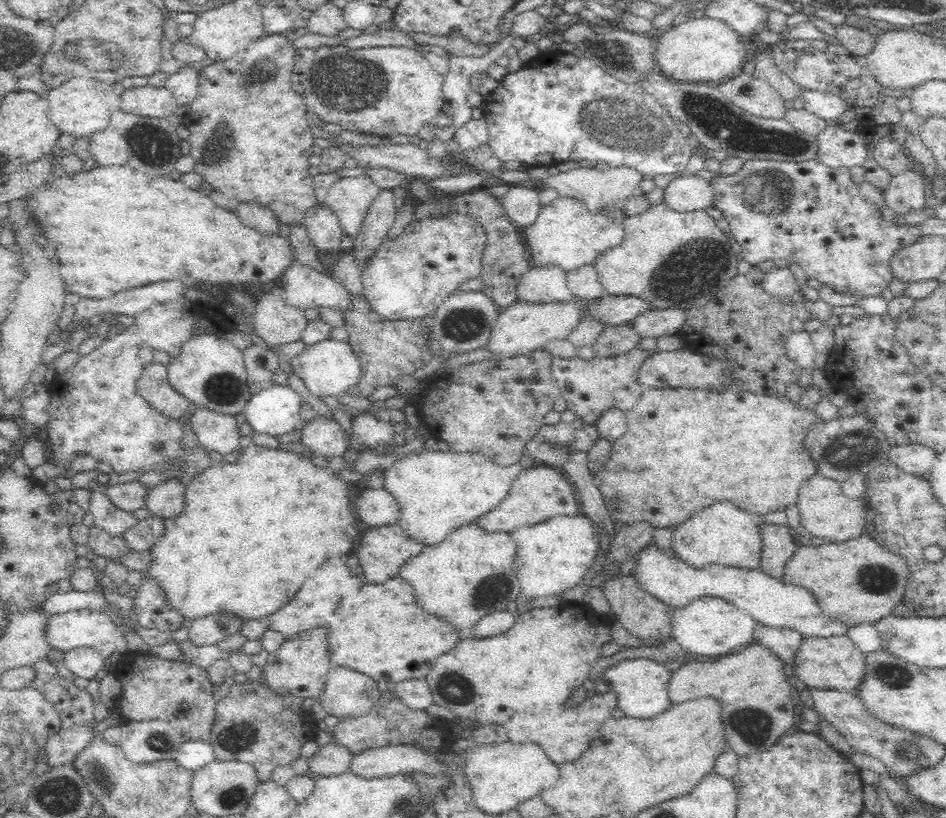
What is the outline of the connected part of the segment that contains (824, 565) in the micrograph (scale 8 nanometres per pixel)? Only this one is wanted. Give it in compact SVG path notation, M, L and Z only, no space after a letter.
M871 531L842 543L798 546L784 573L785 584L811 589L828 615L846 619L850 626L872 625L892 615L892 610L903 602L911 576L908 560L887 550Z

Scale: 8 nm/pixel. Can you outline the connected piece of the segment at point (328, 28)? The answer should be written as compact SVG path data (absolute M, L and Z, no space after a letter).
M328 2L311 11L306 30L307 33L336 36L347 27L347 22L343 17L343 10L335 5L332 6L332 3Z

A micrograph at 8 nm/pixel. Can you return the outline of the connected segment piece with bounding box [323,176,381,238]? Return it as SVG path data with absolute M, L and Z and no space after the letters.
M365 176L340 178L328 191L323 204L334 211L345 236L354 238L381 189Z

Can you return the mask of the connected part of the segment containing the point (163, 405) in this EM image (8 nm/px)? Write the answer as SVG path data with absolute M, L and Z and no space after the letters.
M158 362L145 366L136 390L153 410L171 419L179 420L193 408L192 403L170 384L167 366Z

